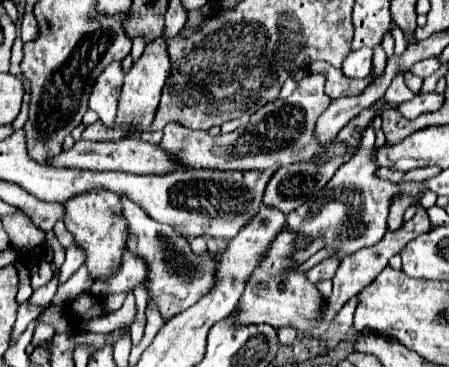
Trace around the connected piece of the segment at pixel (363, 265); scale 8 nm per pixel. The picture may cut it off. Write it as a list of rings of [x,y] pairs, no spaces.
[[[420,206],[418,212],[416,212],[416,216],[414,216],[410,222],[404,222],[402,228],[396,230],[396,232],[386,232],[384,238],[382,238],[382,242],[378,242],[378,246],[366,248],[366,250],[358,250],[358,254],[352,254],[352,258],[342,258],[342,262],[340,262],[340,266],[338,266],[338,272],[336,272],[336,276],[332,278],[334,290],[332,290],[332,294],[328,296],[328,310],[326,310],[326,314],[324,314],[324,320],[314,328],[314,334],[312,334],[312,336],[314,336],[314,338],[324,336],[324,332],[328,330],[328,326],[330,326],[332,320],[334,320],[334,314],[338,314],[340,308],[342,308],[354,294],[358,294],[360,290],[364,290],[364,288],[376,278],[376,274],[382,272],[382,270],[388,266],[388,260],[390,260],[392,256],[400,254],[400,250],[402,250],[410,240],[414,240],[418,234],[428,232],[430,226],[432,226],[432,224],[430,224],[428,212],[426,212],[426,208]]]

